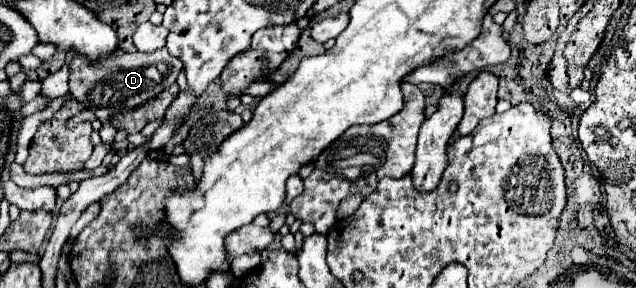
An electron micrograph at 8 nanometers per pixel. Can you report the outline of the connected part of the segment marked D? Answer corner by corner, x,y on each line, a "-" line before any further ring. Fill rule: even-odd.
165,47
151,53
135,51
135,53
113,55
113,59
105,59
105,63
97,63
97,67
93,67
89,59
81,59
79,55
69,63
69,71
73,75
73,99
79,101
85,109
93,111
101,123
105,123
109,117
117,113
123,113
123,109
147,103
157,93
171,87
181,69
183,69
181,61
169,55
-
157,65
167,65
167,73
163,75
157,69

